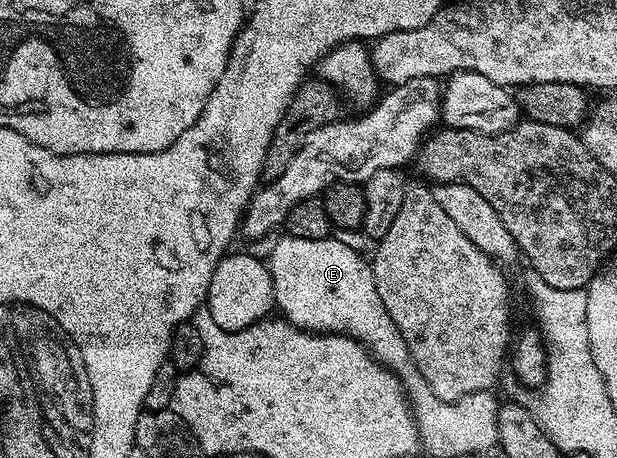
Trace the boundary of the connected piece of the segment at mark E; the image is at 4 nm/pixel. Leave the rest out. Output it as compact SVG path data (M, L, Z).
M287 233L281 236L267 265L276 294L275 306L283 318L295 327L313 333L328 333L328 325L342 325L341 335L346 335L346 329L350 329L350 333L360 331L359 337L362 337L362 344L367 348L371 343L388 343L392 335L400 335L398 325L394 325L390 313L386 313L386 305L382 305L382 297L378 297L369 260L361 252L350 249L336 237L310 241L306 237L294 237Z

